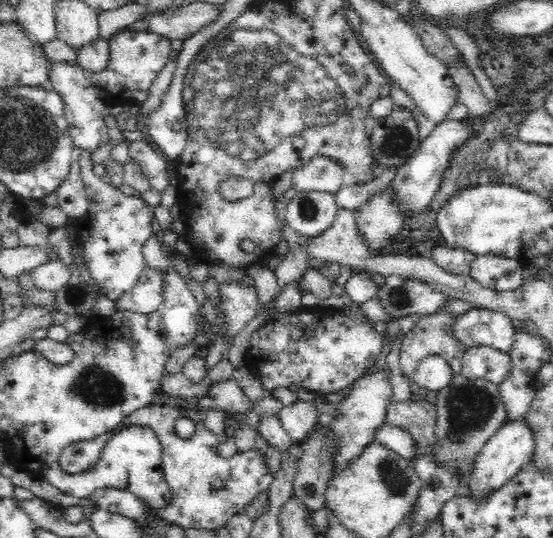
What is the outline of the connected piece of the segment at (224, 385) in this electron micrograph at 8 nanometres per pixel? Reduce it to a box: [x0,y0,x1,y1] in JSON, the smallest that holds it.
[198,377,253,414]

